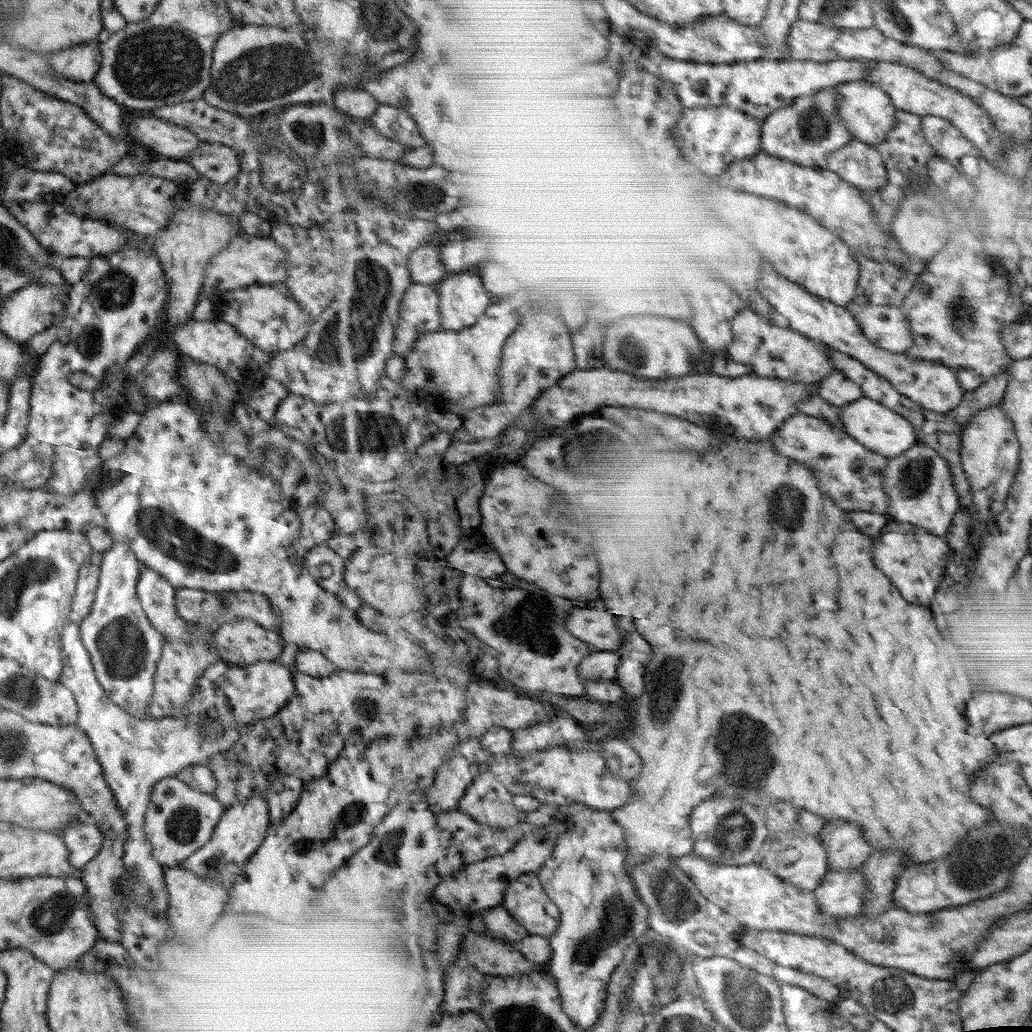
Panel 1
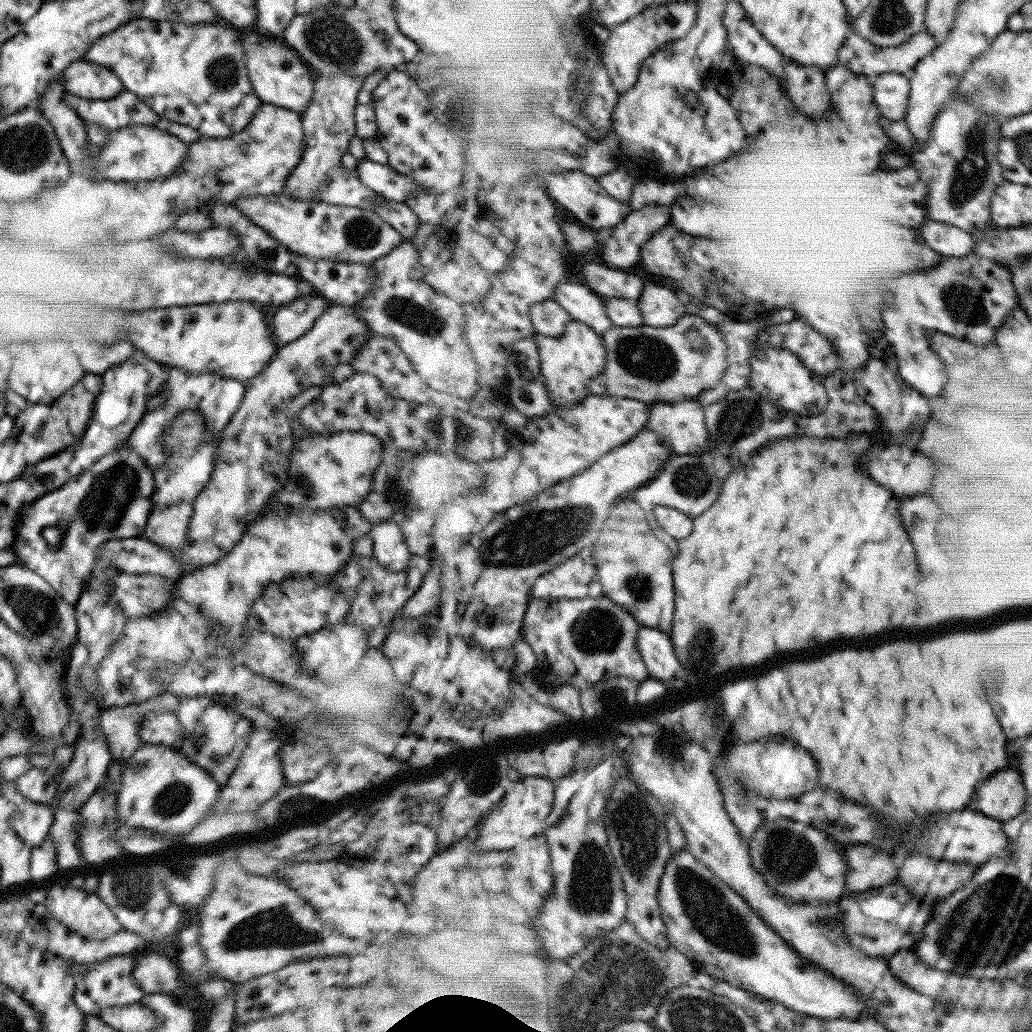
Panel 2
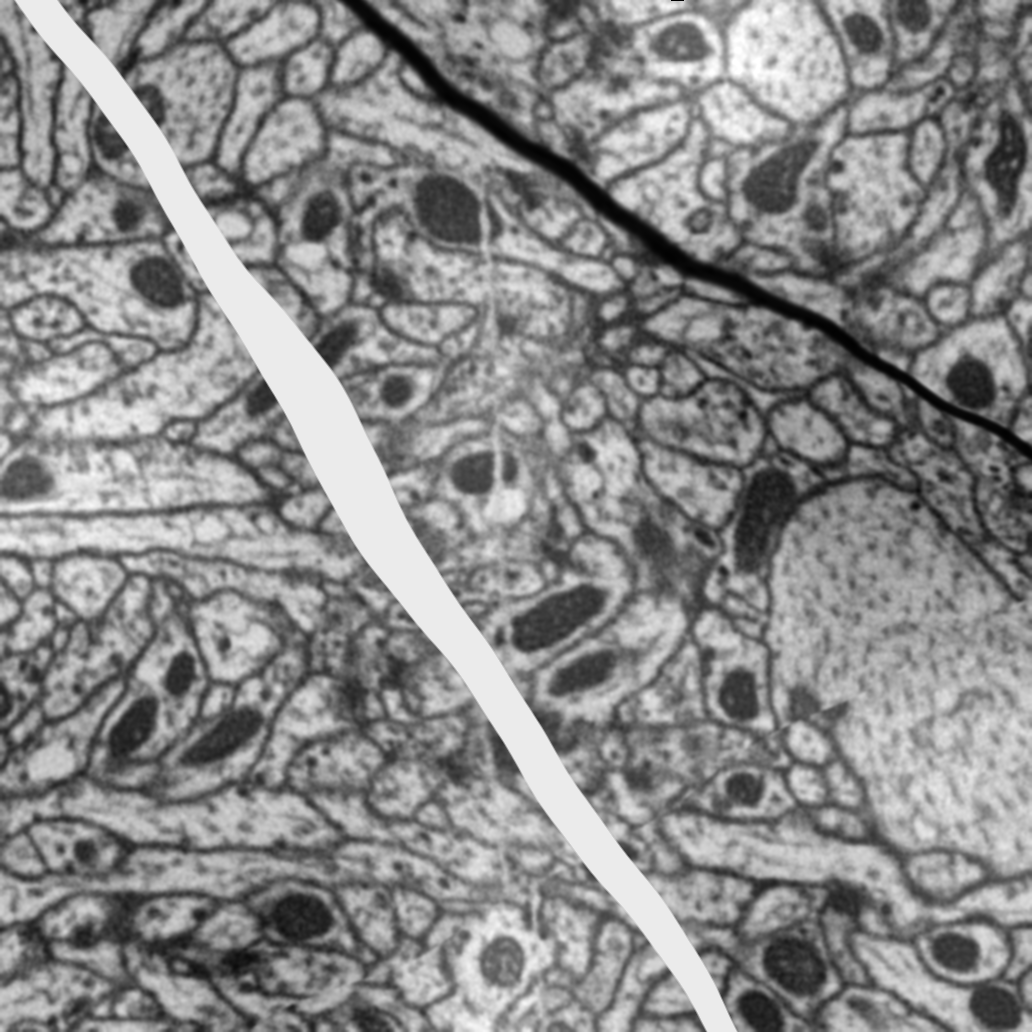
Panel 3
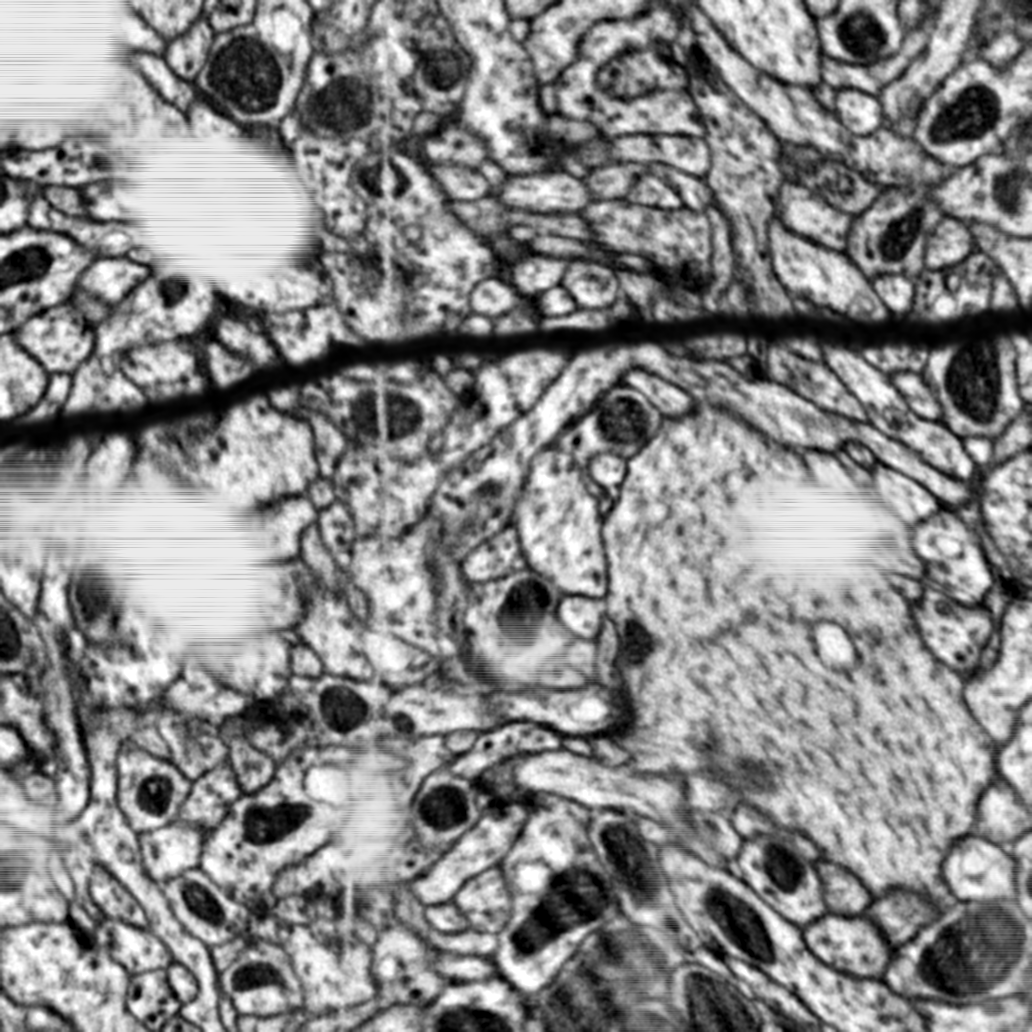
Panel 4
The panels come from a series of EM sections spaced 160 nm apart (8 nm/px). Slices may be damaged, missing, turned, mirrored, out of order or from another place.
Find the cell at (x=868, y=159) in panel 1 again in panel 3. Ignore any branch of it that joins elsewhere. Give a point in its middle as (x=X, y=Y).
(x=952, y=305)

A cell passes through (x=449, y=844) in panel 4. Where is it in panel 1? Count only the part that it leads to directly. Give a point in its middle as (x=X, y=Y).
(x=488, y=801)

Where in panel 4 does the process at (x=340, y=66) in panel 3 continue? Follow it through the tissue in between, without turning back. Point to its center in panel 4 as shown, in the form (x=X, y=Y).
(x=258, y=75)

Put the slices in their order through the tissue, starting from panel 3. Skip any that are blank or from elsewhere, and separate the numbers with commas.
3, 2, 4, 1

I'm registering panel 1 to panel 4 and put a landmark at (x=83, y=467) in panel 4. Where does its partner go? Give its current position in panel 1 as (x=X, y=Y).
(x=97, y=557)

